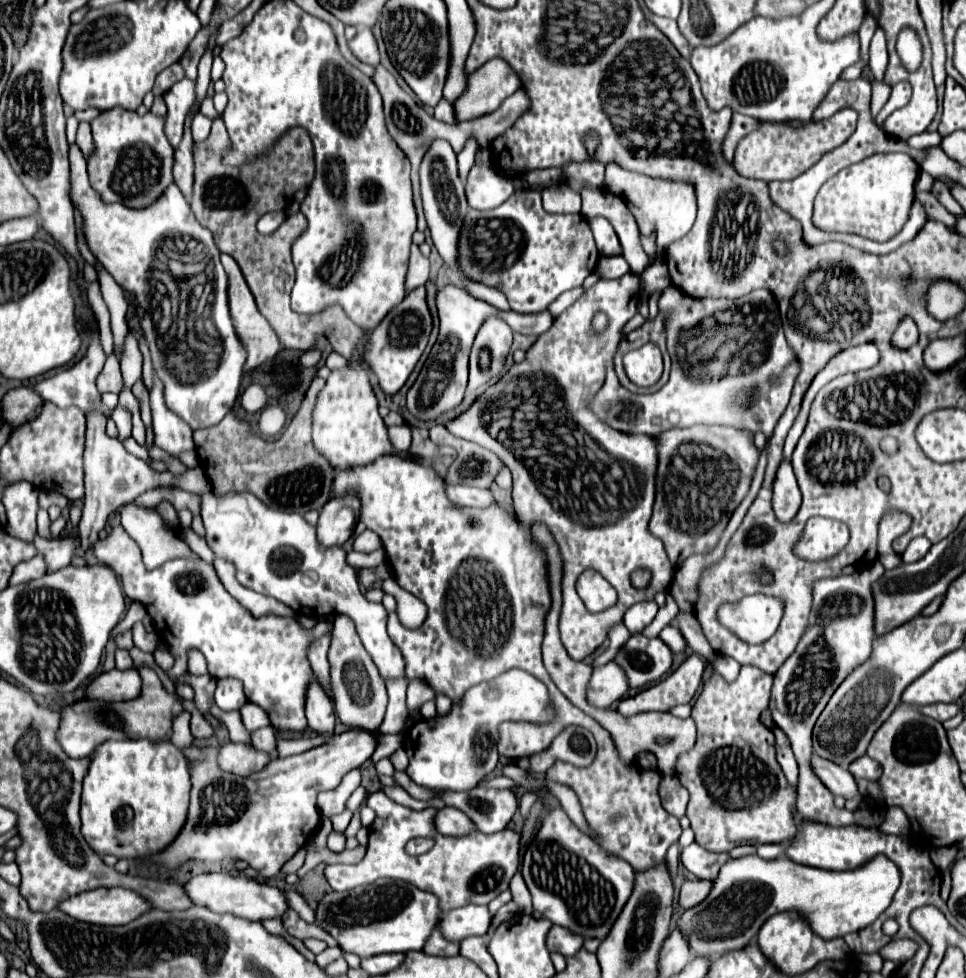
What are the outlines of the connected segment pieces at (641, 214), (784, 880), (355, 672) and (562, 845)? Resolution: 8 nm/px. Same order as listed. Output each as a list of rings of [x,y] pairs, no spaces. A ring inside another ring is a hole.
[[[612,162],[612,164],[606,166],[606,190],[610,190],[612,194],[618,194],[624,200],[628,200],[626,204],[628,204],[630,212],[636,216],[640,234],[656,236],[660,256],[666,254],[668,244],[672,244],[674,240],[688,234],[694,226],[694,220],[696,220],[696,192],[694,192],[694,186],[688,184],[686,180],[654,178],[654,176],[631,172],[622,168],[622,166],[618,166],[616,162]]]
[[[884,854],[874,856],[872,860],[864,862],[854,870],[842,870],[842,872],[792,864],[792,860],[784,860],[784,856],[778,856],[776,860],[762,860],[760,856],[744,856],[738,860],[728,860],[720,868],[720,874],[714,880],[710,896],[696,908],[686,910],[678,926],[684,928],[684,932],[688,932],[688,940],[692,940],[692,950],[696,956],[704,956],[704,952],[708,952],[710,956],[720,956],[724,952],[742,948],[756,938],[760,926],[772,914],[792,908],[796,908],[796,912],[800,912],[810,922],[810,928],[818,936],[836,938],[846,936],[848,932],[858,932],[868,924],[872,924],[892,904],[892,898],[898,888],[900,888],[900,870]]]
[[[338,614],[334,620],[328,660],[330,660],[330,676],[332,676],[332,684],[334,684],[334,708],[336,708],[338,718],[352,728],[378,730],[384,720],[386,702],[388,702],[384,680],[382,680],[376,664],[368,656],[366,648],[362,646],[352,620],[344,614]]]
[[[562,806],[544,812],[540,828],[524,852],[520,872],[532,894],[534,914],[582,938],[604,940],[634,888],[630,864],[600,850],[572,824]]]

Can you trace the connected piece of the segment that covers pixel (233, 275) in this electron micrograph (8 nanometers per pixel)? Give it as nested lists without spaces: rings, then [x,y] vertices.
[[[222,254],[222,266],[224,270],[228,272],[228,282],[230,282],[230,292],[228,292],[228,298],[230,298],[230,308],[232,308],[232,320],[236,320],[236,328],[240,332],[240,338],[244,338],[244,342],[248,344],[248,360],[246,360],[246,370],[252,370],[256,366],[260,366],[262,362],[274,358],[282,346],[280,346],[280,338],[278,334],[272,330],[272,326],[268,324],[268,320],[260,314],[258,306],[256,306],[256,300],[240,272],[240,266],[236,264],[236,260],[230,256],[230,254]]]

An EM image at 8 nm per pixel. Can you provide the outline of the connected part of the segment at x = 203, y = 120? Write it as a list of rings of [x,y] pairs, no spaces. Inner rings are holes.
[[[204,114],[194,116],[194,120],[192,120],[192,138],[194,138],[194,142],[204,142],[208,138],[210,124],[212,124],[212,120],[208,116],[204,116]]]

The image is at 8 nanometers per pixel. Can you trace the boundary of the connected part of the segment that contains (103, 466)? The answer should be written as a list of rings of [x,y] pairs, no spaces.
[[[86,416],[88,428],[86,428],[86,452],[84,452],[84,474],[86,474],[86,502],[82,508],[80,518],[80,536],[82,546],[88,550],[90,544],[98,538],[98,532],[106,526],[108,516],[120,508],[124,502],[138,498],[146,490],[152,490],[158,486],[158,478],[162,474],[156,474],[144,460],[132,456],[124,450],[124,446],[116,438],[108,438],[104,434],[106,420],[100,420],[100,416]]]

